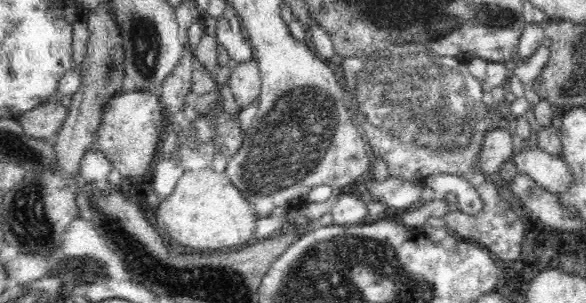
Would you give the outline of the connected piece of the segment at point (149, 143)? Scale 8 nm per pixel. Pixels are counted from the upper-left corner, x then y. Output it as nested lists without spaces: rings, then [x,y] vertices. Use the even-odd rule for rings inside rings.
[[[127,87],[106,106],[94,148],[116,166],[124,182],[127,177],[144,177],[154,168],[156,147],[162,139],[162,114],[159,95],[141,93]]]

